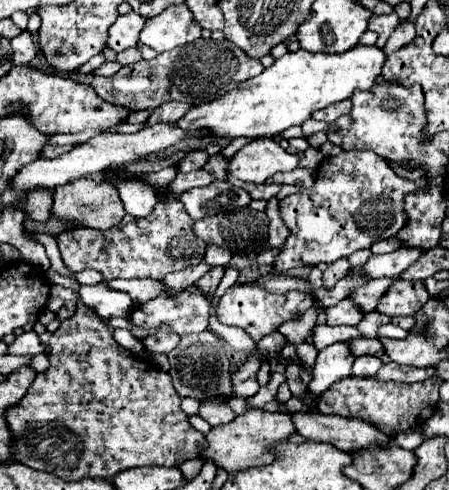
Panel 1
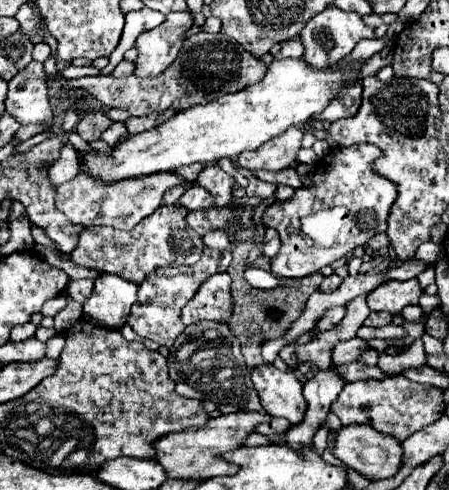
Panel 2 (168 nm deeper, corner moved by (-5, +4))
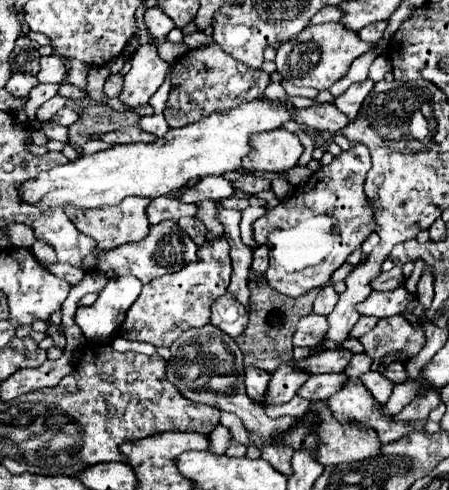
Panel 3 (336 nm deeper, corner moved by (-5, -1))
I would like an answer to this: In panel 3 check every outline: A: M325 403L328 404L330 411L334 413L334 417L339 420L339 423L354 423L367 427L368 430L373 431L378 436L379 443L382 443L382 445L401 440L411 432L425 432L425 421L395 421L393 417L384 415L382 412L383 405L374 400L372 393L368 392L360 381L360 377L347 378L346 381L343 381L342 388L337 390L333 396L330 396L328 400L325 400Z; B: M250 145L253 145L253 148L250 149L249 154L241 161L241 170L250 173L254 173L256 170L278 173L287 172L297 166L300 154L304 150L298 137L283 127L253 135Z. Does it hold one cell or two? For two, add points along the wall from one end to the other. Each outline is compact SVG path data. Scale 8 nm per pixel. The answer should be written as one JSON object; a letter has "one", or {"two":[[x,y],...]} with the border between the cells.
{"A":"one","B":"one"}

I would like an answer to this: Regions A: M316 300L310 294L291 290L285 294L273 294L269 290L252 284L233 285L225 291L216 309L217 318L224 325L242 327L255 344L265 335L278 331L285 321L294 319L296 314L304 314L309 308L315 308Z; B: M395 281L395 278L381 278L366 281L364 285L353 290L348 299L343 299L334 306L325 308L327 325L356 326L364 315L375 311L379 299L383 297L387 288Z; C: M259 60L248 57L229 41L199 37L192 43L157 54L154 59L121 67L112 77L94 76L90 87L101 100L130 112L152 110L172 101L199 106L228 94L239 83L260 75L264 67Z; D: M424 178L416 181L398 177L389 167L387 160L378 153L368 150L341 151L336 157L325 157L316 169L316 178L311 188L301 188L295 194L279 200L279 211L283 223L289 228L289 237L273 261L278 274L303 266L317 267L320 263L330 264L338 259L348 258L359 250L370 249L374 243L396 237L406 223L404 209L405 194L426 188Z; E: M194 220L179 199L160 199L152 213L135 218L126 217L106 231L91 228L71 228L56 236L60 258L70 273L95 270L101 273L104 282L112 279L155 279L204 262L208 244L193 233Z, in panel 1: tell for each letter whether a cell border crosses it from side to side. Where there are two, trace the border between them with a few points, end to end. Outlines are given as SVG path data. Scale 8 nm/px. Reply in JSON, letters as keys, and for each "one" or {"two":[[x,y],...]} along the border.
{"A":"one","B":{"two":[[348,299],[356,307],[364,314]]},"C":"one","D":"one","E":"one"}

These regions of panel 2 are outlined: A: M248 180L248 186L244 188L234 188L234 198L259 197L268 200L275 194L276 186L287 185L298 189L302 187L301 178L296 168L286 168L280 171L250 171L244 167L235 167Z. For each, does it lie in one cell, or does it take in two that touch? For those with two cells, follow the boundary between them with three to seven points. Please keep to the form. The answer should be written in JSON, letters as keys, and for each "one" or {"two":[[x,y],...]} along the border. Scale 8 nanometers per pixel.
{"A":{"two":[[253,171],[259,179],[261,178],[275,186]]}}

